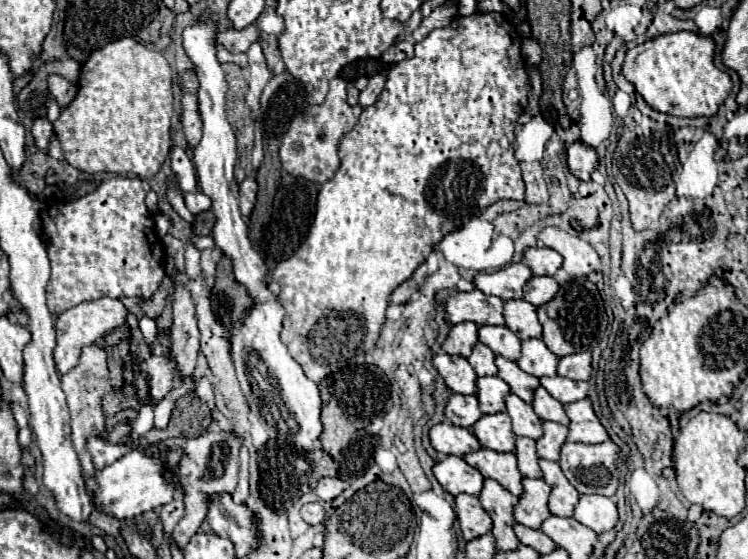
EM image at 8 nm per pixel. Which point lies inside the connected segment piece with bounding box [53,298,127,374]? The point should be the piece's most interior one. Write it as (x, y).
(82, 325)

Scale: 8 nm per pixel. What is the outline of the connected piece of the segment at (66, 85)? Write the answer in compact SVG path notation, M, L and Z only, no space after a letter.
M51 74L51 76L49 76L49 92L57 98L57 104L59 104L61 108L65 108L65 106L75 98L77 86L75 86L73 82L67 82L63 76Z

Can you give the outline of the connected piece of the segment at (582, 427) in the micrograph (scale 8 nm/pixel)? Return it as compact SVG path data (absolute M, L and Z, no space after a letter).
M583 398L583 402L571 402L571 406L565 406L565 412L569 416L569 442L585 442L585 444L597 444L609 440L605 428L601 426L599 418L595 416L589 398Z

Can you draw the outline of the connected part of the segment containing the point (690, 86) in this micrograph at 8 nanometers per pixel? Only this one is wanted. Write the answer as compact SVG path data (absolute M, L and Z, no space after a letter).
M695 32L663 34L627 50L623 76L635 86L643 100L657 112L681 118L699 118L717 114L731 92L731 78L713 64L715 42Z

